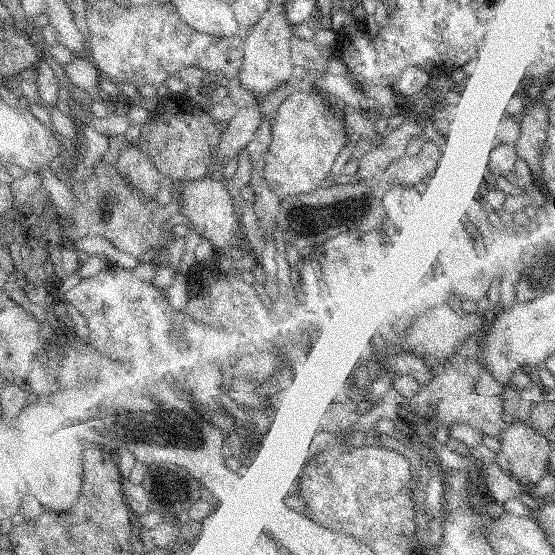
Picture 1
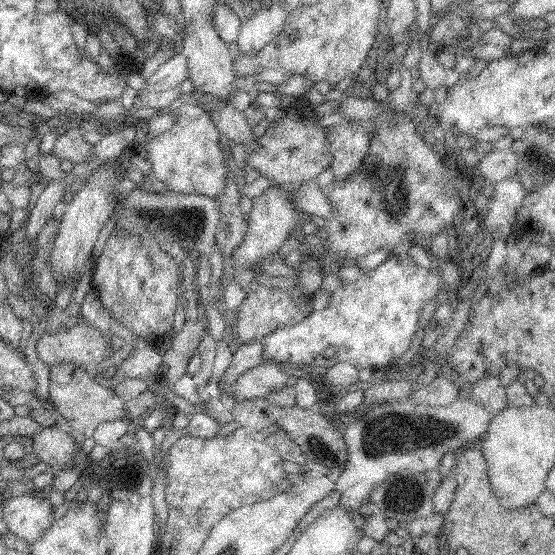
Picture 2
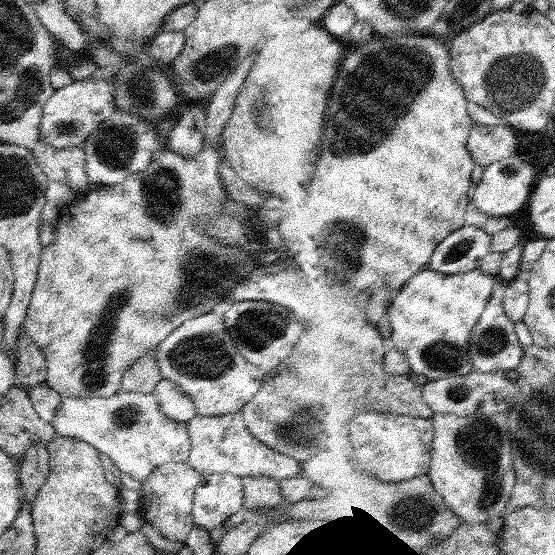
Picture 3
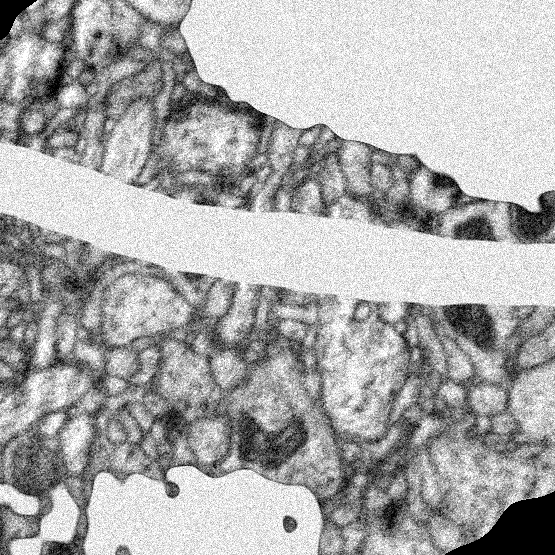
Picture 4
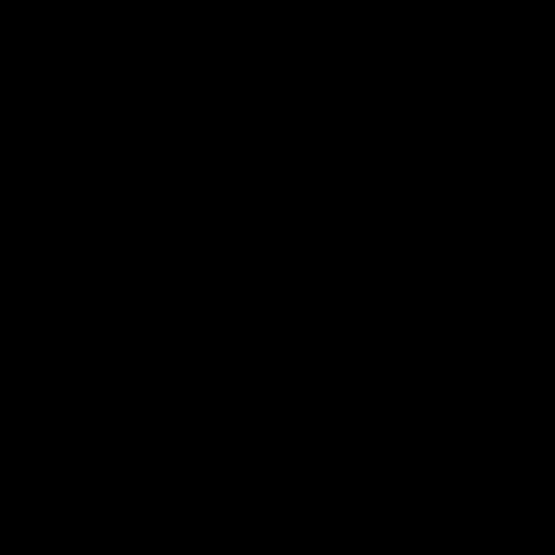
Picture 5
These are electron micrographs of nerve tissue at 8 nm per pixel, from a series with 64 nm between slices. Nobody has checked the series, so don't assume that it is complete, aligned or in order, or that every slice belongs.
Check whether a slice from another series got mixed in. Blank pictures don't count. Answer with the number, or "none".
3

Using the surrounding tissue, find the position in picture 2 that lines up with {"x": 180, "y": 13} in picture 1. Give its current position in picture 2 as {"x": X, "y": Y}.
{"x": 285, "y": 15}

